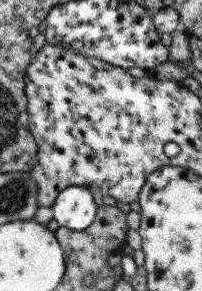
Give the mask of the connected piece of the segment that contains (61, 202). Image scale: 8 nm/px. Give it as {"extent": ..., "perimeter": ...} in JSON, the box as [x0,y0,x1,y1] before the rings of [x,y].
{"extent":[52,186,98,231],"perimeter":[[[68,186],[58,192],[52,208],[60,227],[82,231],[93,224],[98,206],[87,187]]]}

